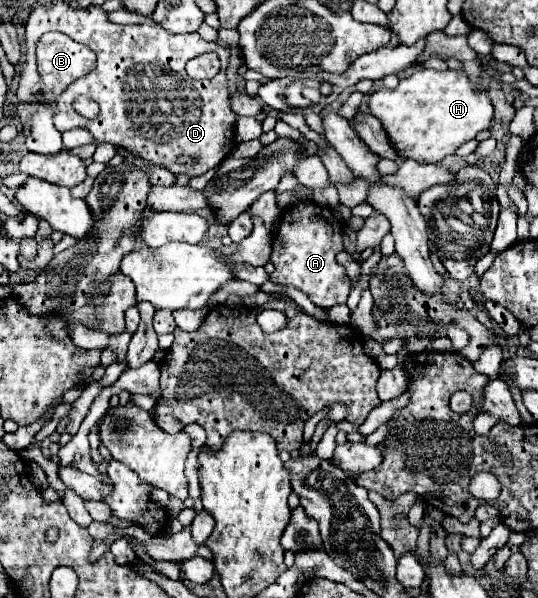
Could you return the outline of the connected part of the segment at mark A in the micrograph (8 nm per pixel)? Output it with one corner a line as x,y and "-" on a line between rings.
306,200
306,204
298,204
298,208
290,208
290,212
284,212
276,234
272,236
274,272
270,274
270,280
296,286
316,306
322,308
346,304
352,286
344,266
340,266
336,260
336,254
344,250
342,224
344,222
330,208
318,206
312,200

